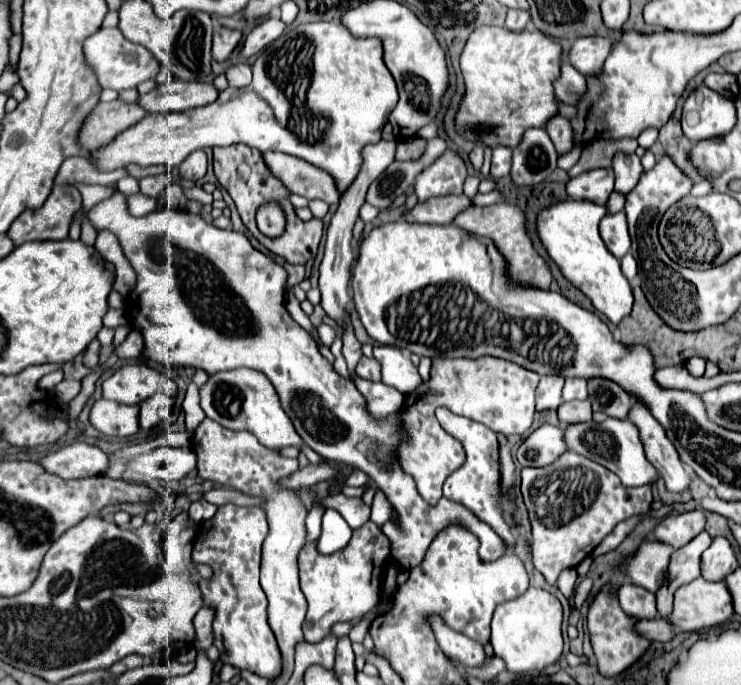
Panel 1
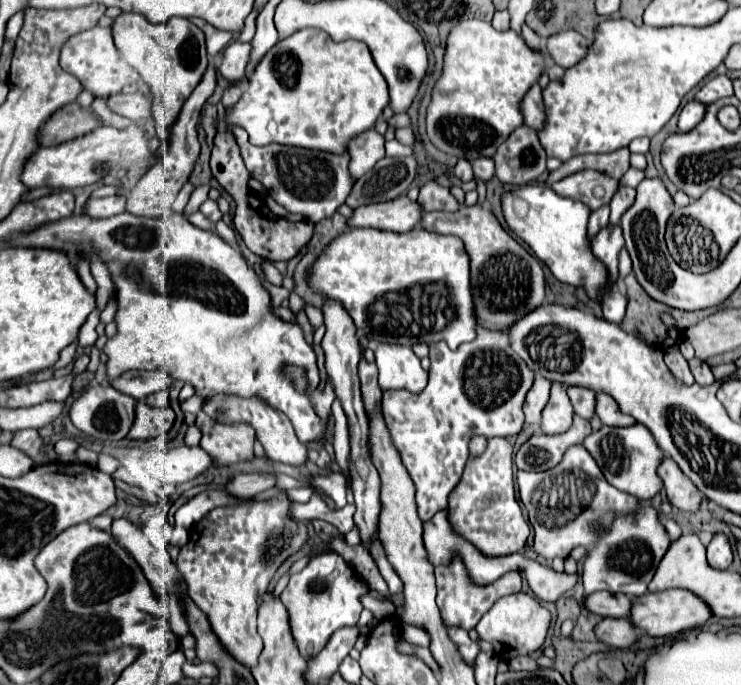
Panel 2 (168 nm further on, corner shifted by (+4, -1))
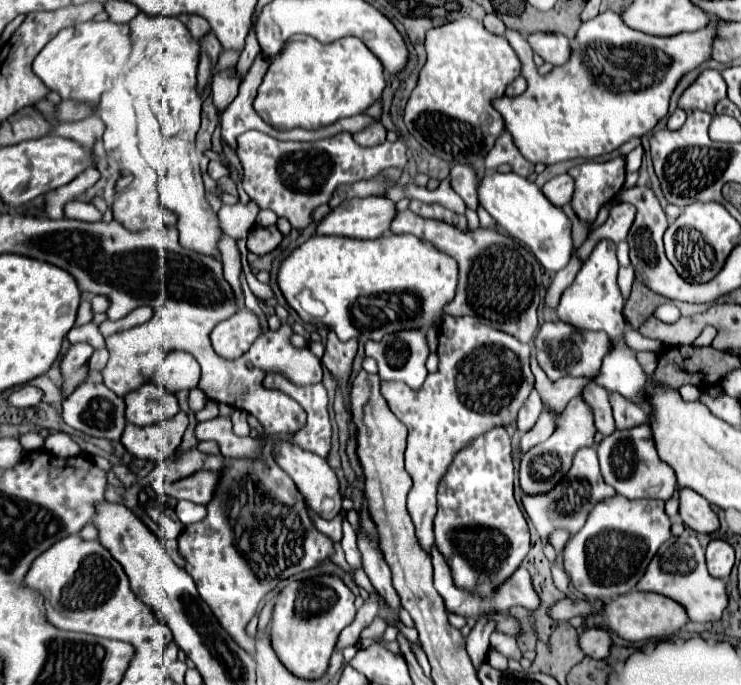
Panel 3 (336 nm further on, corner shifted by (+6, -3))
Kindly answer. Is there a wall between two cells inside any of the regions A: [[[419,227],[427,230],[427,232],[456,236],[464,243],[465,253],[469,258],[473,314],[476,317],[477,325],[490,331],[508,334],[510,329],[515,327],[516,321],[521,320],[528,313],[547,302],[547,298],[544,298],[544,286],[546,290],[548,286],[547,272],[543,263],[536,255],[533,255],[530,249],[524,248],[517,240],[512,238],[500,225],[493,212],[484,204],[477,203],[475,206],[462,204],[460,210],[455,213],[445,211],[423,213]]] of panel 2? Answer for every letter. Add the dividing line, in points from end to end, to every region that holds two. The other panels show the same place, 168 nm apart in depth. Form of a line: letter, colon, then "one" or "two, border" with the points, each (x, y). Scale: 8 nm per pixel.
A: one

